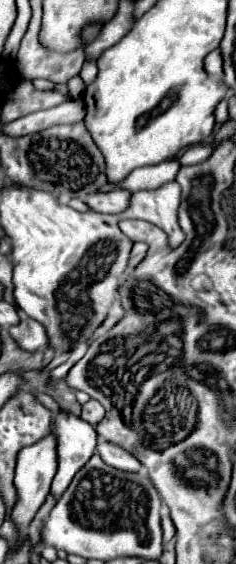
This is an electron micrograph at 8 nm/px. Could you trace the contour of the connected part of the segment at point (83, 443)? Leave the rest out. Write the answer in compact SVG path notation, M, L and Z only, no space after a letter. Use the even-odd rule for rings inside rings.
M61 410L53 418L53 432L57 438L57 474L53 478L51 494L59 498L79 468L93 456L97 446L95 428L79 416Z

